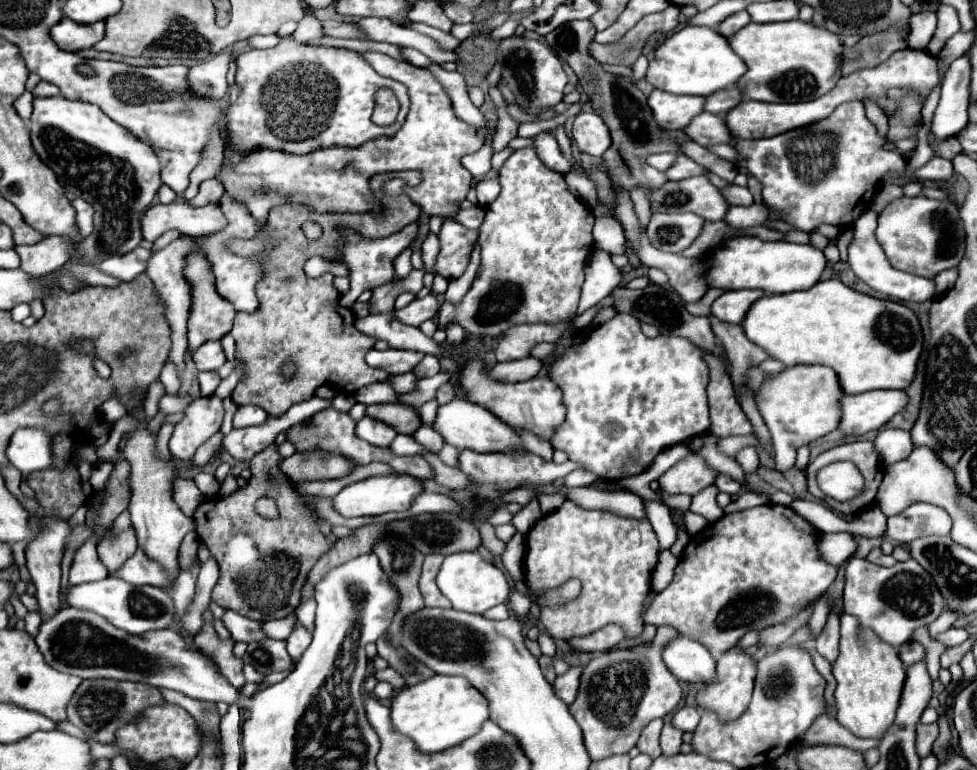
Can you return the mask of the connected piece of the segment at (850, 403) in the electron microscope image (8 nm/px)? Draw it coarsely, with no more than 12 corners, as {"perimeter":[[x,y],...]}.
{"perimeter":[[906,391],[842,399],[840,427],[864,435],[908,405]]}

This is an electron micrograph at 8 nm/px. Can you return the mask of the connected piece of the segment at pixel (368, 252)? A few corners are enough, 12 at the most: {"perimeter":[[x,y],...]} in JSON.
{"perimeter":[[418,223],[368,239],[340,227],[336,261],[348,267],[351,308],[365,290],[394,277],[394,257],[408,247]]}

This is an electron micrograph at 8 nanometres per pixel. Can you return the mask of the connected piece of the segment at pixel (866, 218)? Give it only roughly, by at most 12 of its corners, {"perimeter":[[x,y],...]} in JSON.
{"perimeter":[[868,209],[848,245],[852,271],[900,301],[936,297],[936,283],[890,267]]}

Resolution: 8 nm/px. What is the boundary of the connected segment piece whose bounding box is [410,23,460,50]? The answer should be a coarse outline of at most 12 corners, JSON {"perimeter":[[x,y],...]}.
{"perimeter":[[412,23],[410,28],[438,41],[446,50],[460,44],[450,33],[423,23]]}

